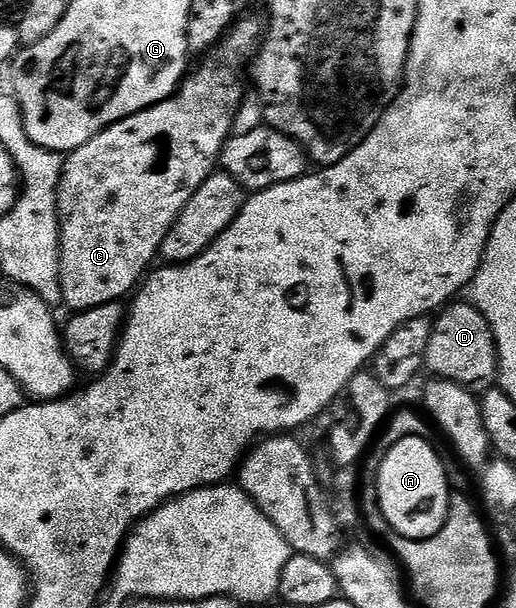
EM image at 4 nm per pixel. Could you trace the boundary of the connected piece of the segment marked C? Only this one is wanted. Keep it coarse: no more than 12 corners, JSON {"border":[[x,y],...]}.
{"border":[[227,63],[64,158],[59,280],[72,312],[130,296],[236,130]]}

